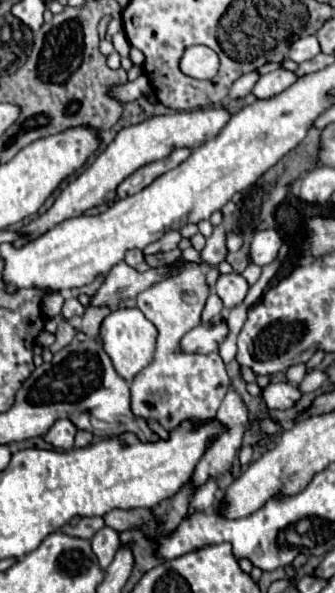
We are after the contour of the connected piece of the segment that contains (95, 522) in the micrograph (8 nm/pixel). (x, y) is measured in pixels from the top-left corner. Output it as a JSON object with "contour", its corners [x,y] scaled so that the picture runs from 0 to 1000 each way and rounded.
{"contour":[[[248,872],[230,885],[194,885],[188,892],[176,892],[176,895],[188,895],[188,899],[200,899],[200,902],[212,902],[212,906],[242,906],[242,909],[266,909],[266,906],[278,906],[278,899],[290,899],[301,889],[313,889],[313,882],[307,882],[307,872]]]}

